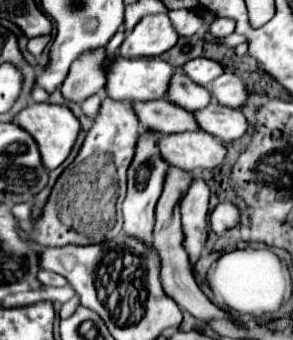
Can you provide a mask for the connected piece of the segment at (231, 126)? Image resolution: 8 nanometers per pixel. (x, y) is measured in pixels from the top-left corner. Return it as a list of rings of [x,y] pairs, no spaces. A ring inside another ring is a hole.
[[[211,103],[209,107],[197,111],[195,115],[197,115],[197,123],[201,125],[203,131],[207,131],[219,139],[225,139],[227,143],[241,139],[249,129],[249,121],[239,109],[221,107],[219,103]]]

